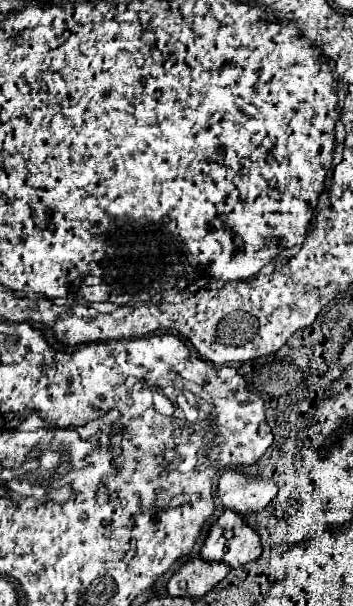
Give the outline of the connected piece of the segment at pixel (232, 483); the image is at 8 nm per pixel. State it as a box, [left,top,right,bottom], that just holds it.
[217,471,277,517]

